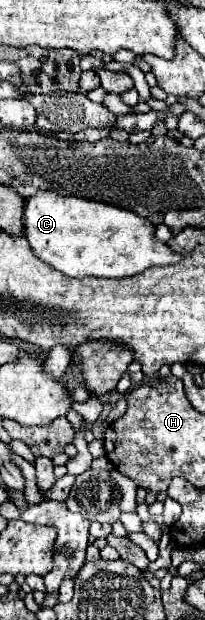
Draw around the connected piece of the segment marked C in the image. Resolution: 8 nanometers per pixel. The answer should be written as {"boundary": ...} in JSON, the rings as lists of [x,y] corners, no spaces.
{"boundary":[[[38,191],[28,197],[24,227],[34,253],[68,277],[122,279],[138,275],[152,265],[168,265],[174,257],[172,249],[156,239],[156,225],[150,219],[74,195],[60,197],[56,193]]]}

